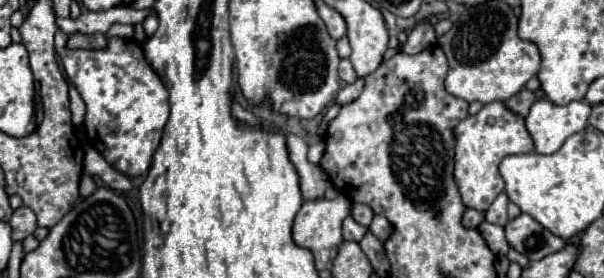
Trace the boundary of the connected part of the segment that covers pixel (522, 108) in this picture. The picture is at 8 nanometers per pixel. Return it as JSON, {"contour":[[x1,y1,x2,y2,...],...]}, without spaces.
{"contour":[[521,90,521,92,515,94,513,98,509,98,509,100,505,102,505,106,507,106,513,114,527,116,527,112,529,112,529,108,531,108,533,102,535,102,533,92,529,92,529,90]]}

